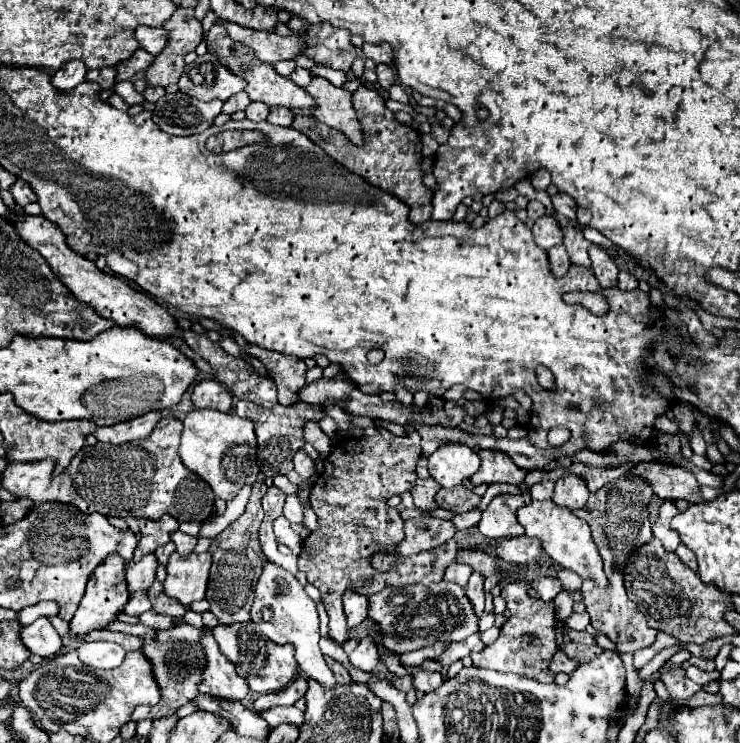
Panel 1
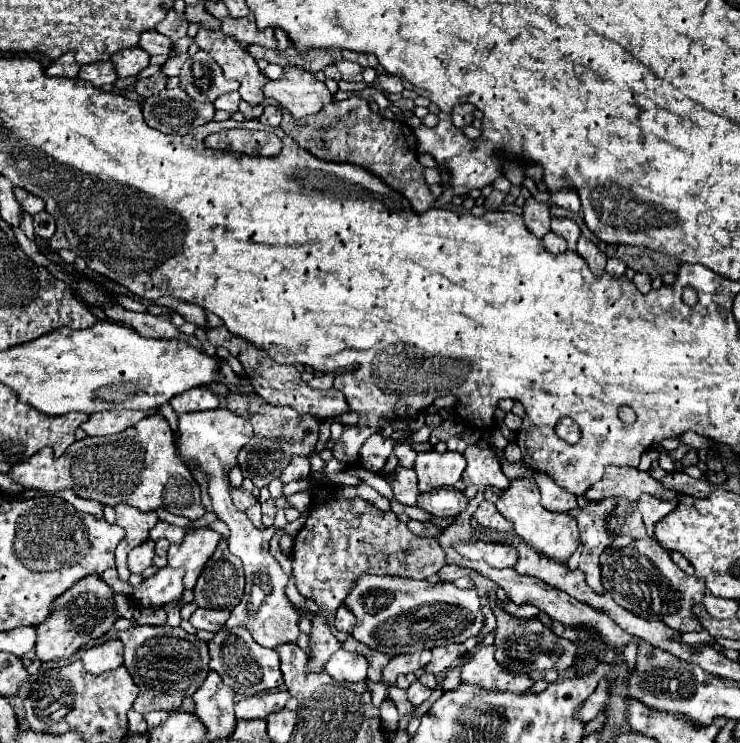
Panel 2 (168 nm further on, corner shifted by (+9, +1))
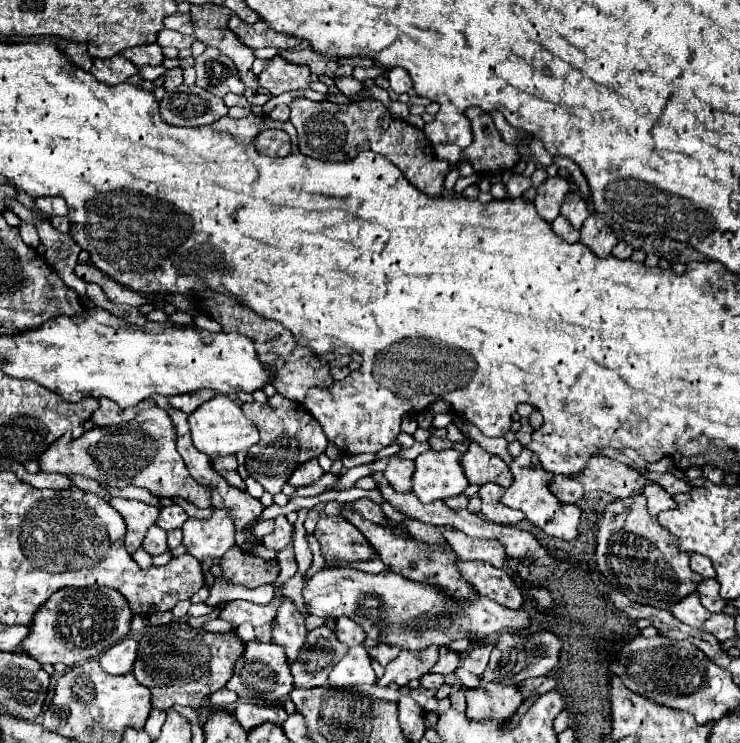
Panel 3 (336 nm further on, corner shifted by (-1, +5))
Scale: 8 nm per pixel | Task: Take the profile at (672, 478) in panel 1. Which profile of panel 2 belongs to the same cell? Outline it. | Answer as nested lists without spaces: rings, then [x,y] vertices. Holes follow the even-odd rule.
[[[608,467],[606,475],[598,483],[594,483],[592,489],[588,489],[584,495],[590,501],[600,499],[600,495],[638,501],[644,493],[660,497],[662,501],[676,497],[676,491],[664,489],[664,485],[656,481],[650,471],[640,471],[636,467]]]

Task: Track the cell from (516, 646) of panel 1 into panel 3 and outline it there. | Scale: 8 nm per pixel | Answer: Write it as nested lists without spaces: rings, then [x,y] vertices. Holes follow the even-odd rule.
[[[488,683],[486,689],[468,689],[466,699],[468,699],[466,717],[470,717],[472,721],[490,719],[506,723],[522,703],[516,685],[504,687],[498,683]]]

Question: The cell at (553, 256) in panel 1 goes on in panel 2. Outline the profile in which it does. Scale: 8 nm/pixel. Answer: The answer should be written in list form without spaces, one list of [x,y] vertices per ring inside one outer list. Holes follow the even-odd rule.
[[[554,233],[544,235],[542,243],[544,243],[544,249],[546,249],[548,253],[552,253],[552,255],[558,255],[558,253],[564,253],[564,251],[566,251],[566,241],[564,241],[562,237],[554,235]]]

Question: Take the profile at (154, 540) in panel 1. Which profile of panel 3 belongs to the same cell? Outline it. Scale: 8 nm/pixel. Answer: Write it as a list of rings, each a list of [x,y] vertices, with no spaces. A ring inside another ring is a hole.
[[[110,499],[110,505],[124,517],[124,521],[128,525],[126,549],[132,555],[142,545],[142,539],[144,539],[144,533],[148,531],[148,527],[156,523],[160,509],[154,505],[136,501],[136,499]]]

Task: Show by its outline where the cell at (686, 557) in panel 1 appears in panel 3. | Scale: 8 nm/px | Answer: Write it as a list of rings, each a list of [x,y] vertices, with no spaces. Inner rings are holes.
[[[692,553],[692,555],[690,555],[690,565],[692,565],[692,569],[694,569],[698,575],[702,575],[704,579],[716,577],[716,571],[714,571],[714,567],[712,567],[712,561],[710,561],[708,557],[704,557],[704,555]]]

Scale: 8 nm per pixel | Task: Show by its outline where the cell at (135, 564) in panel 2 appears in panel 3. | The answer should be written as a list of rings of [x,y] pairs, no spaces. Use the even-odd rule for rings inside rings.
[[[152,525],[152,527],[146,531],[146,537],[144,537],[142,547],[144,547],[150,555],[164,553],[164,551],[168,549],[168,545],[166,545],[166,531],[160,529],[158,525]]]

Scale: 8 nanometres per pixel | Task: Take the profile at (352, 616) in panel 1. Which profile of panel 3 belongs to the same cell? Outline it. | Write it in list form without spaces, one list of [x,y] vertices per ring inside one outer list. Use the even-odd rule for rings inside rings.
[[[342,617],[336,621],[336,629],[334,629],[338,641],[346,647],[354,647],[354,645],[362,645],[366,635],[362,633],[362,627],[356,625],[354,621],[350,621],[348,617]]]

